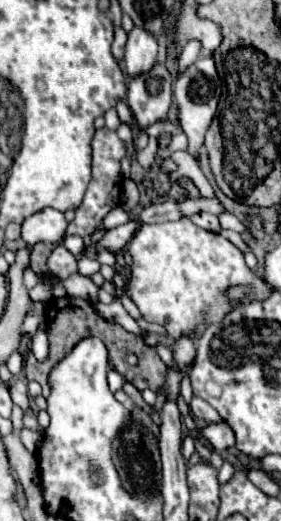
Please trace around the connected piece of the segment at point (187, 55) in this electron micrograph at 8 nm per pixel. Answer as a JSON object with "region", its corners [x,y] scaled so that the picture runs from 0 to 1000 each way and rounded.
{"region":[[[683,77],[683,84],[662,84],[662,92],[648,96],[641,111],[633,111],[633,138],[655,138],[669,127],[683,127],[698,119],[712,104],[712,84],[698,84],[698,77]]]}

